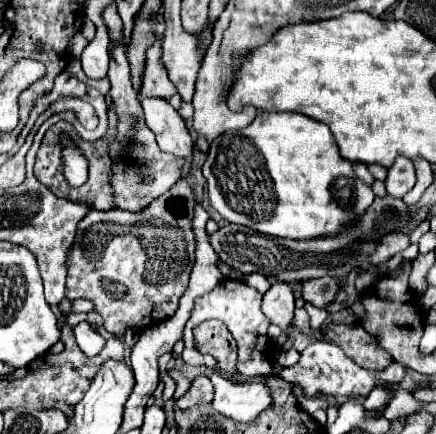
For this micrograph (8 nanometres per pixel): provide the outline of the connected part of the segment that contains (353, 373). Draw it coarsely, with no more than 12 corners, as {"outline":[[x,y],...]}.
{"outline":[[318,341],[280,377],[308,397],[364,397],[398,385],[406,365],[380,373]]}

